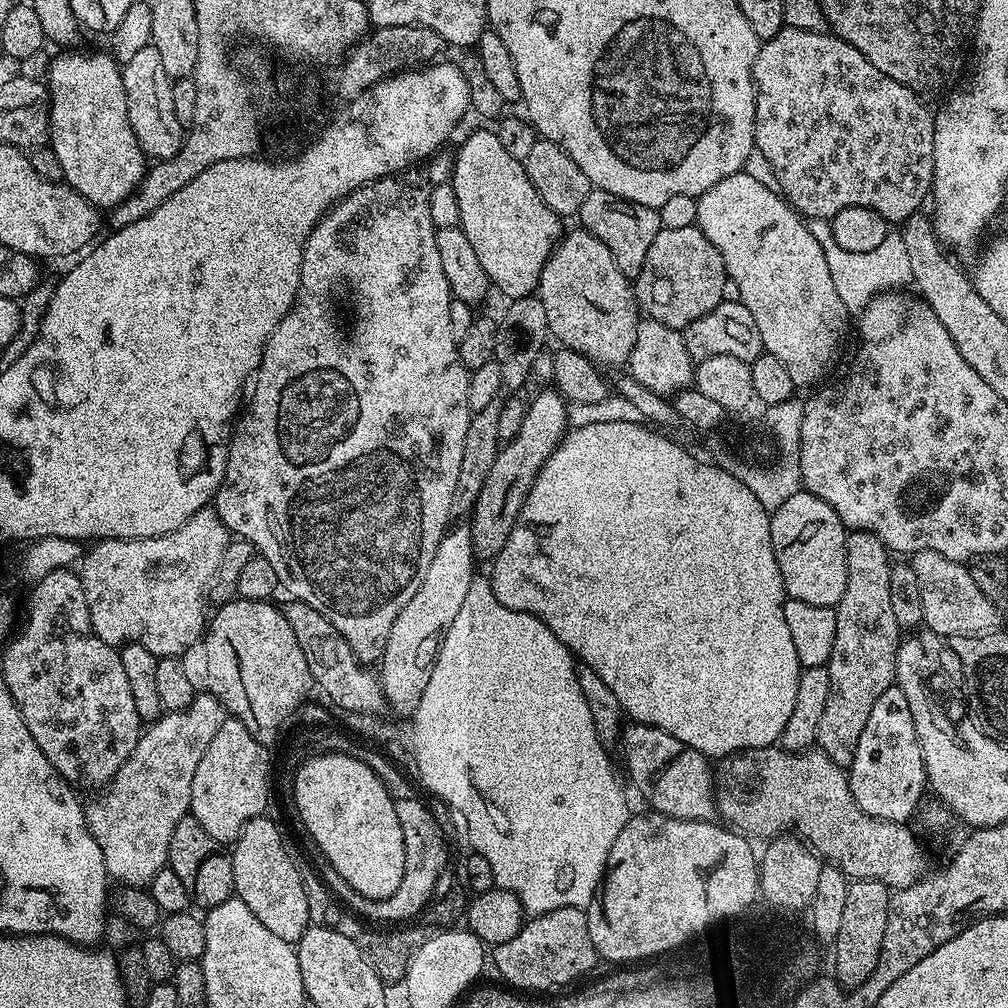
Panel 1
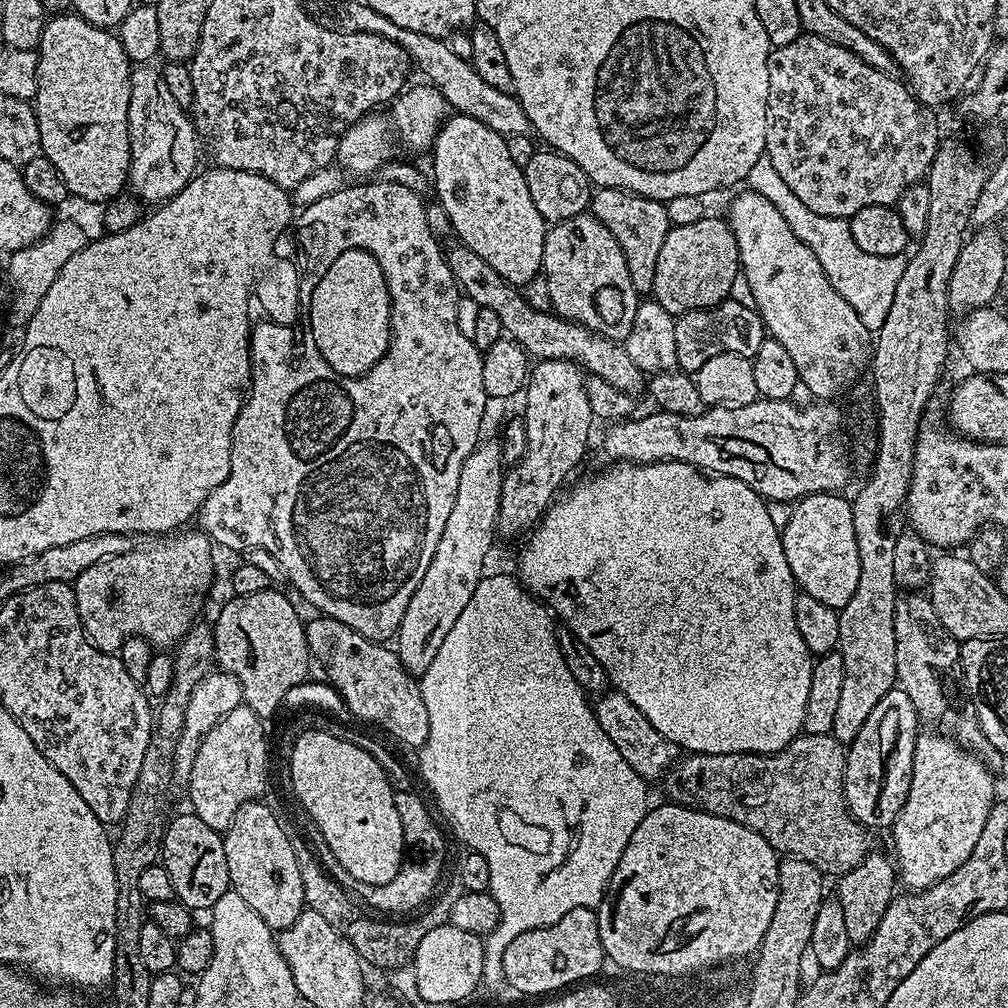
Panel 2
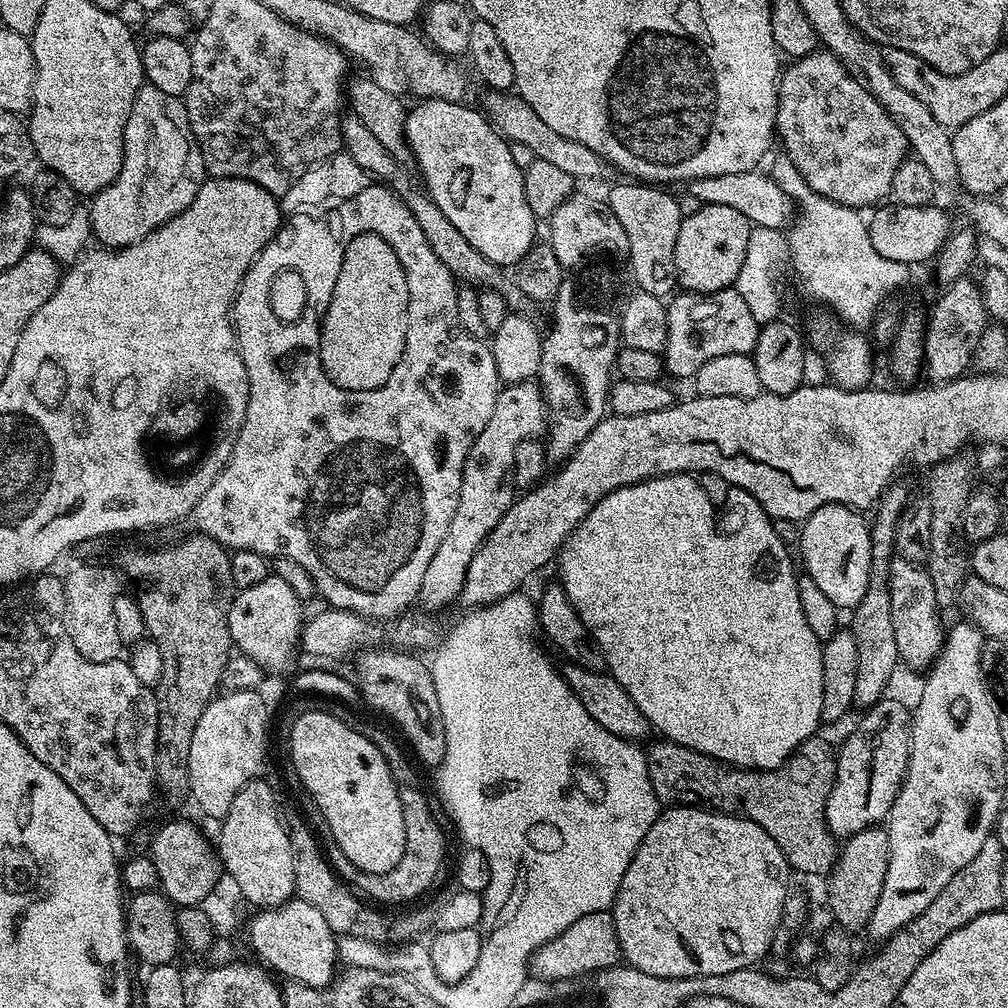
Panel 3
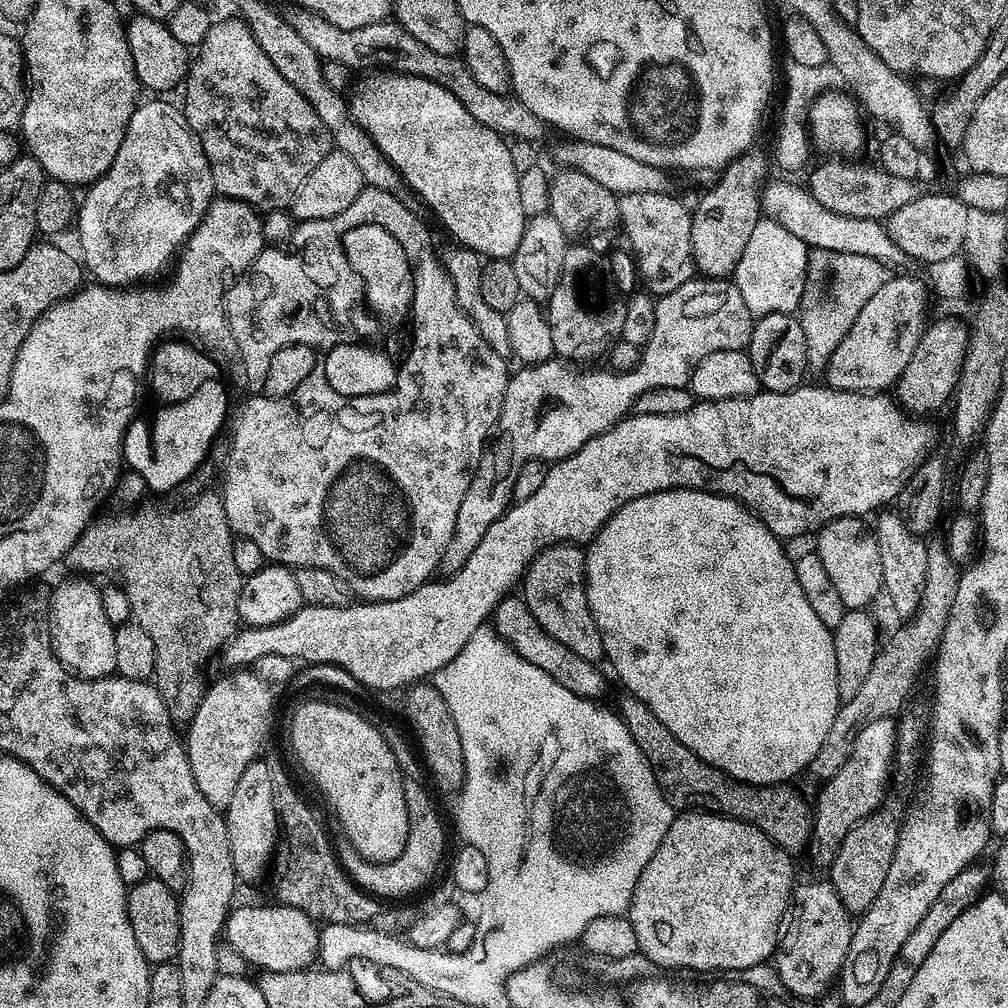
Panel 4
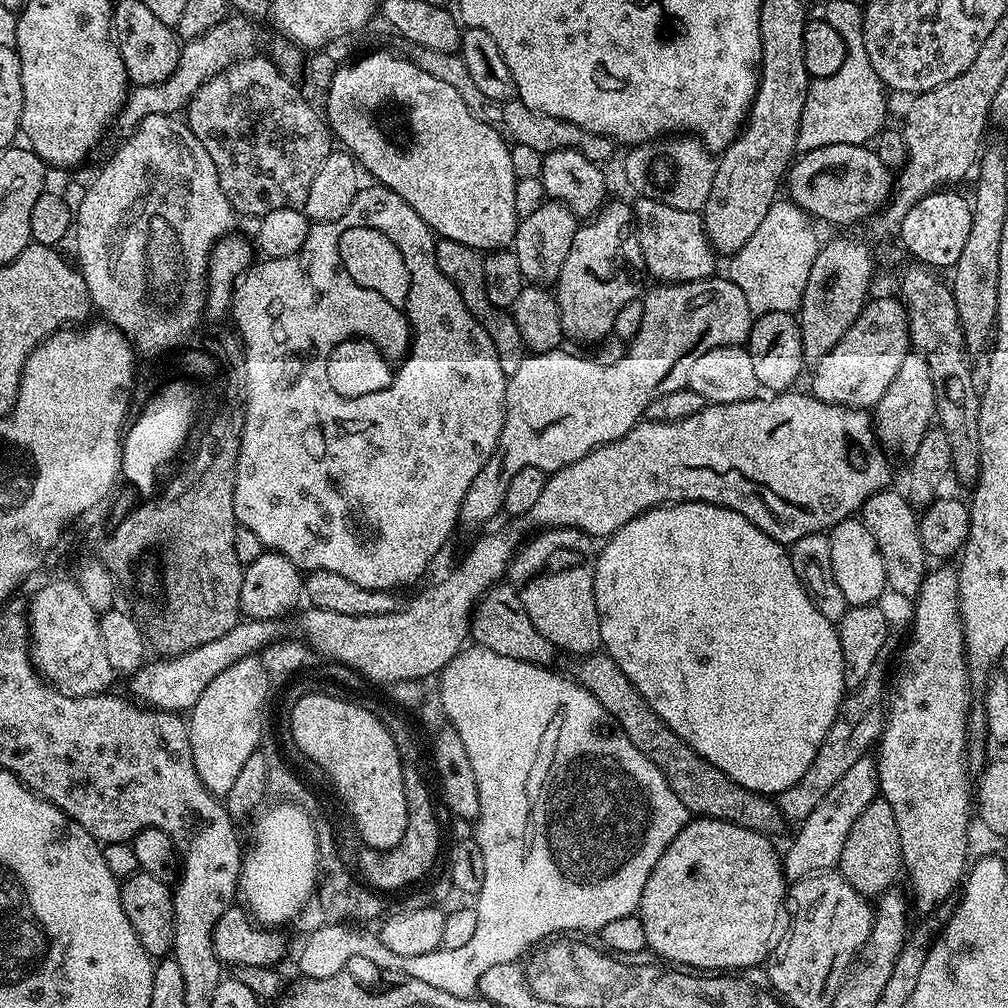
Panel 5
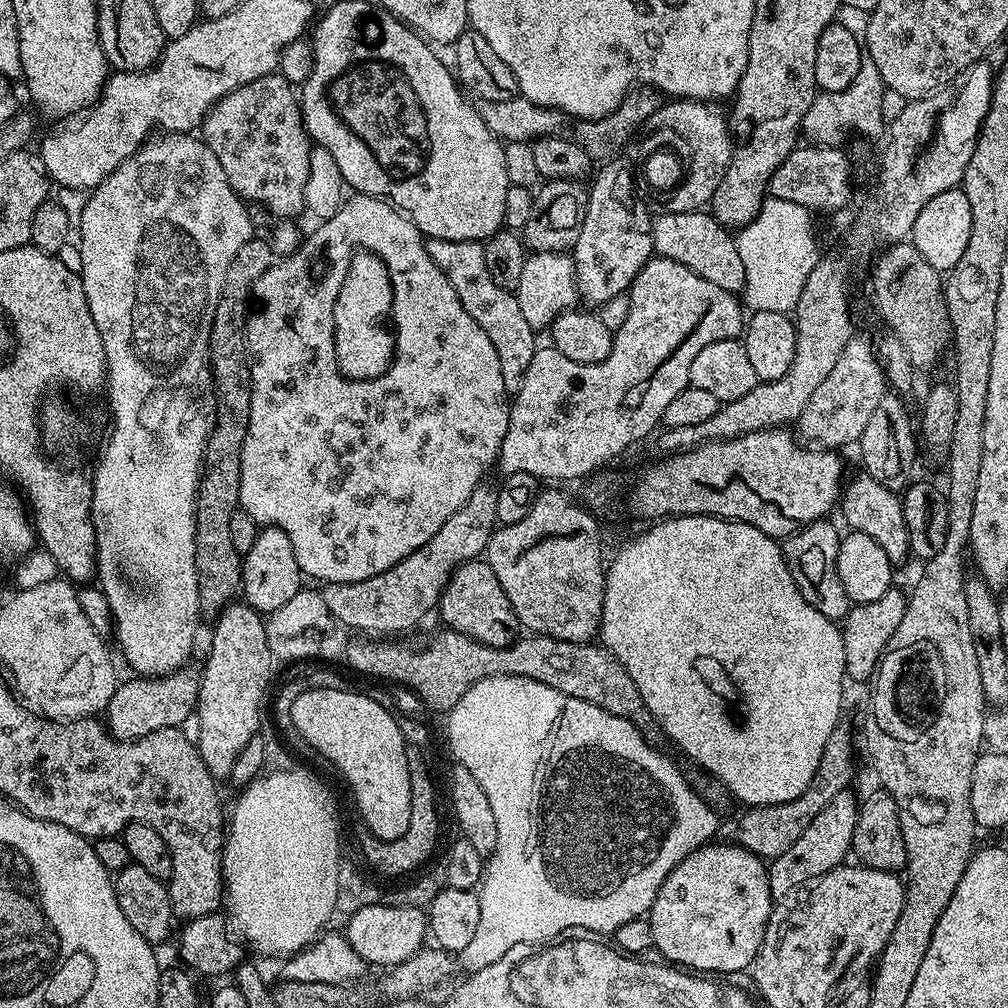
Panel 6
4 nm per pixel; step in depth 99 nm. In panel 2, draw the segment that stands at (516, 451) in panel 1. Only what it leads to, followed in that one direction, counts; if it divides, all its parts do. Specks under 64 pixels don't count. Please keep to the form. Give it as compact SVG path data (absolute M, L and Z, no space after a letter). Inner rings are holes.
M542 360L531 365L526 387L522 392L526 454L504 473L500 509L496 515L496 531L501 537L516 536L523 528L531 529L548 511L550 505L557 499L558 493L565 487L563 486L564 479L579 466L580 459L588 448L588 435L592 432L592 424L594 425L590 398L586 398L585 379L585 373L580 365L572 363L571 360Z

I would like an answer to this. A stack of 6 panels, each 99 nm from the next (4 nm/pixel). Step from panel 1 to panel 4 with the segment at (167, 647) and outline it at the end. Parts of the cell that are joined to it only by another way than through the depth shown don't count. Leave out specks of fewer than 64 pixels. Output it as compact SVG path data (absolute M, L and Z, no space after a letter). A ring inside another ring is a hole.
M72 578L64 580L57 586L56 592L50 596L50 619L52 622L52 643L56 649L56 657L64 663L65 668L82 676L86 680L97 680L103 676L111 676L114 672L114 625L106 618L102 610L101 589L91 584L88 578Z

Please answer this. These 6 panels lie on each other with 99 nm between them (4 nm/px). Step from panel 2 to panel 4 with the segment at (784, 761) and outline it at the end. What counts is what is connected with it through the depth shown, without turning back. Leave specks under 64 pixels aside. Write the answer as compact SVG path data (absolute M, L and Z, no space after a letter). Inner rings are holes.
M621 695L618 715L630 730L634 742L638 742L638 750L646 754L646 762L650 762L650 770L654 770L654 778L658 778L658 786L664 797L676 810L703 810L715 812L718 816L729 816L732 820L742 820L762 830L778 847L789 854L797 854L809 847L812 838L812 817L810 800L807 800L798 789L786 784L747 784L727 776L722 770L712 768L710 762L698 758L694 750L682 746L658 718L638 698Z

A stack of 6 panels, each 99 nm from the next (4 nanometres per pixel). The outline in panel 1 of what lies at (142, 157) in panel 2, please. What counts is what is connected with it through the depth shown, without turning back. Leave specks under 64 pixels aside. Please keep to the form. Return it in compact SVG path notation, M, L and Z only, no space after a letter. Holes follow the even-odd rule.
M150 46L138 50L138 54L130 58L130 62L122 65L122 71L126 90L126 110L130 118L130 126L134 130L134 138L138 138L140 143L140 149L145 157L156 162L174 158L174 154L178 154L186 132L174 110L172 81L162 67L158 50Z

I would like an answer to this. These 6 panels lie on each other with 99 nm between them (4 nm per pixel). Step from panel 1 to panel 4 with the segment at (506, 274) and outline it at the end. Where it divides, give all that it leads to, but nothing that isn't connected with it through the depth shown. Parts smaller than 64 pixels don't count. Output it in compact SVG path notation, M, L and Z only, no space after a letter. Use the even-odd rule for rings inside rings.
M368 74L365 76L368 77L357 86L356 93L350 96L352 116L364 130L371 134L378 148L382 150L382 154L386 154L386 158L390 158L390 162L402 174L402 178L409 188L416 193L423 203L425 200L432 207L433 214L448 227L449 234L454 239L461 240L468 247L465 249L479 254L481 257L494 260L506 260L512 257L518 250L518 242L522 242L526 217L518 195L520 173L514 170L514 162L510 162L509 141L505 137L499 136L494 130L490 130L490 126L482 126L482 122L478 122L478 118L474 118L474 114L470 114L470 110L466 110L466 106L462 106L462 102L458 102L458 98L454 98L454 94L450 94L450 90L438 86L438 82L399 74Z

